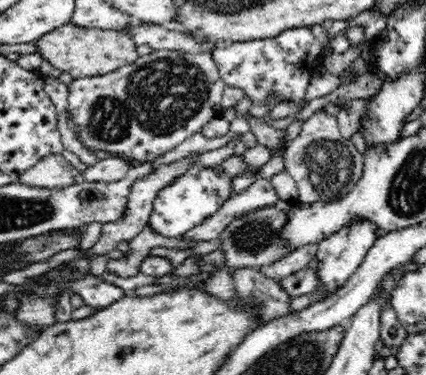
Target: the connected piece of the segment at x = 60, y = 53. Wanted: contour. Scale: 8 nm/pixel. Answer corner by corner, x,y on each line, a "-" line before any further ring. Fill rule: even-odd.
72,23
43,35
35,41
41,57
73,78
104,75
138,59
137,45
128,32
74,26

